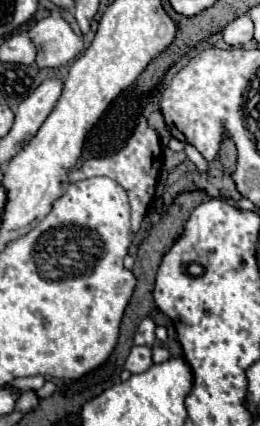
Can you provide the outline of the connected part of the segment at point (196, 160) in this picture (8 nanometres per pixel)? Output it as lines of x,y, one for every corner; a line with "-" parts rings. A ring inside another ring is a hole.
187,144
185,146
185,154
187,154
187,158
203,172
203,170
207,170
207,162
205,162
205,158
197,152
197,148
195,146
191,146
191,144

